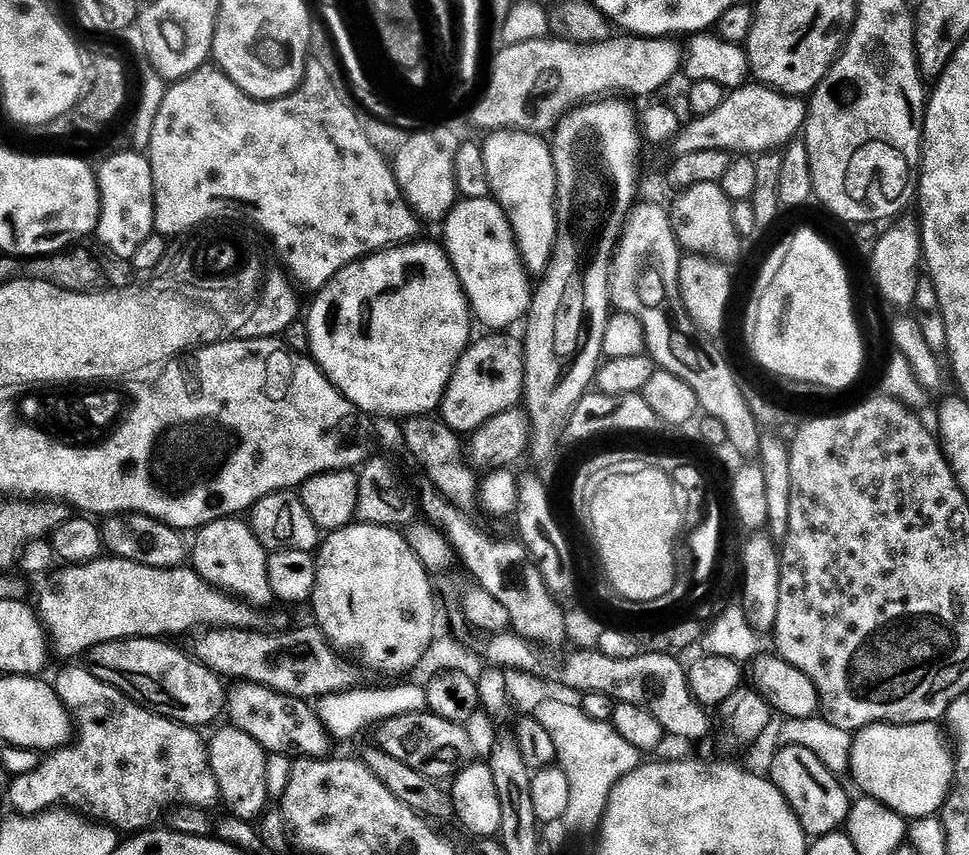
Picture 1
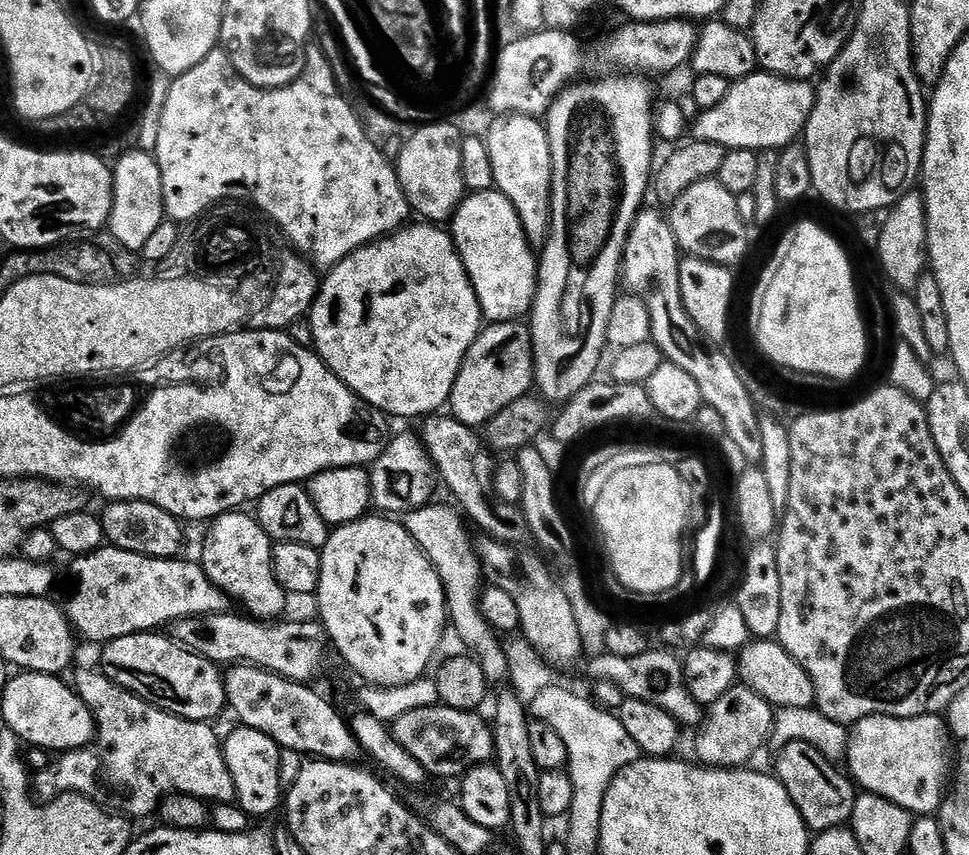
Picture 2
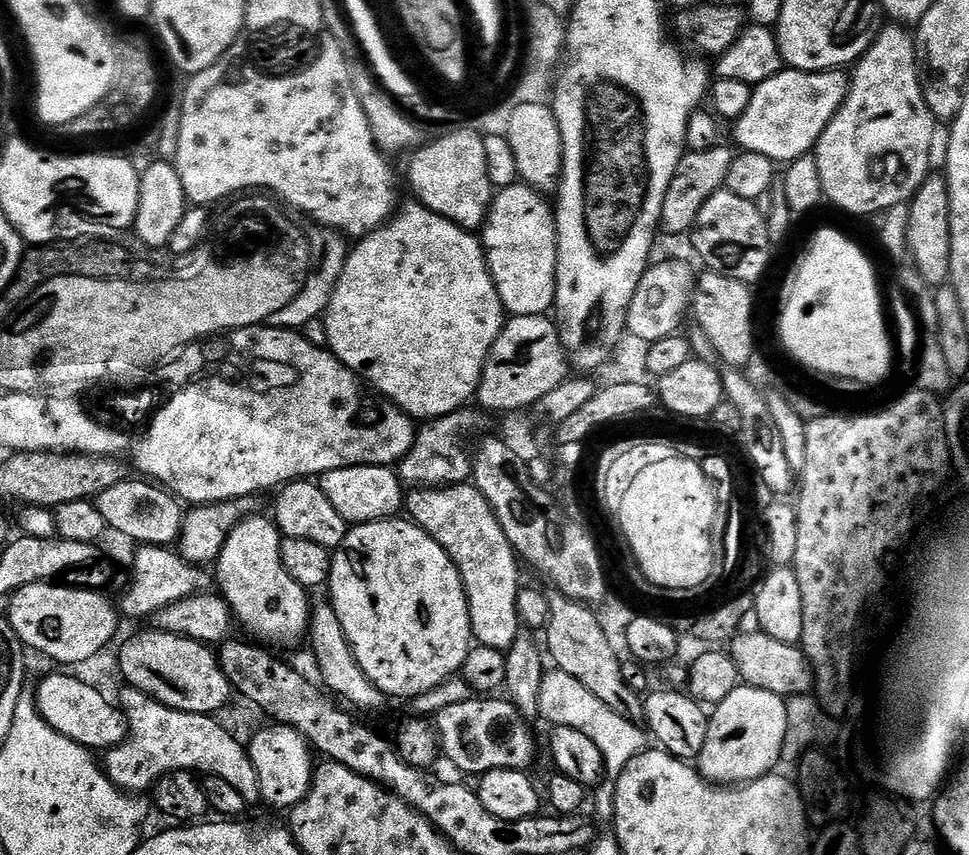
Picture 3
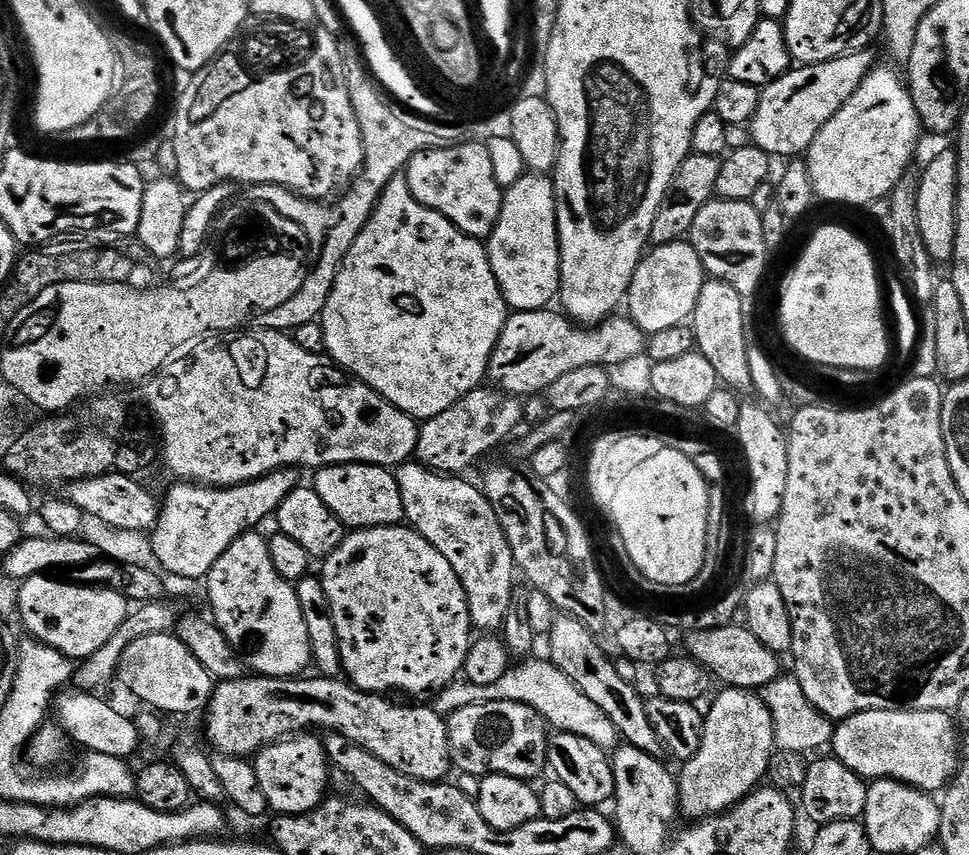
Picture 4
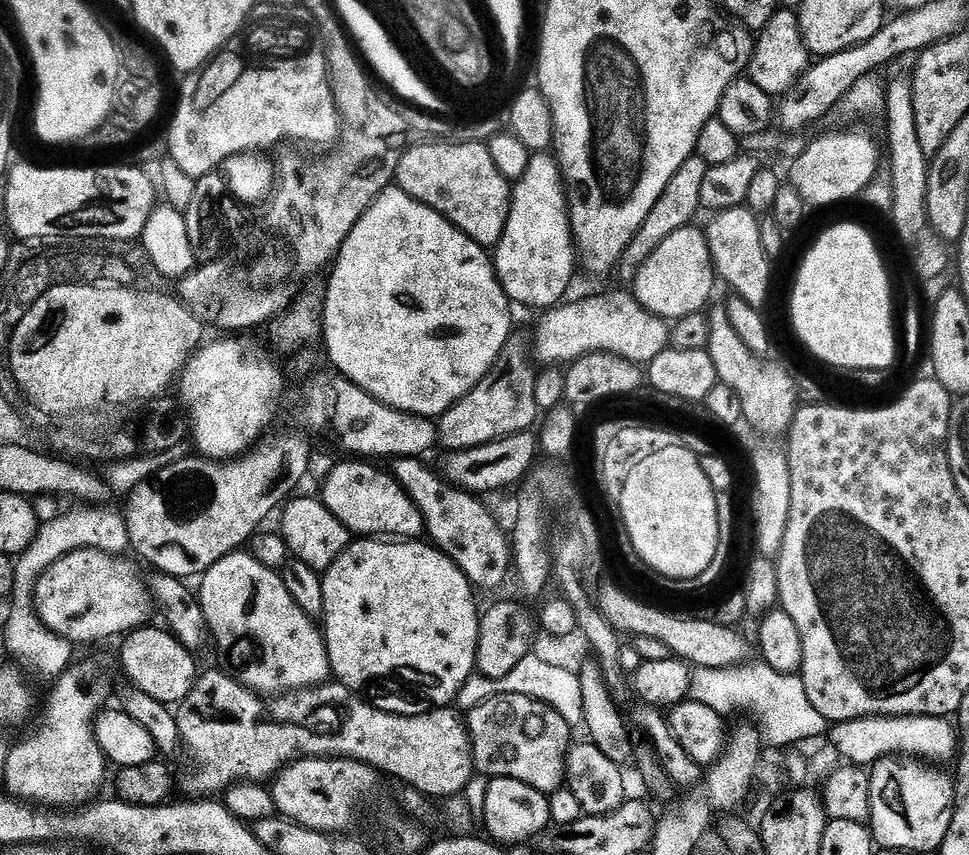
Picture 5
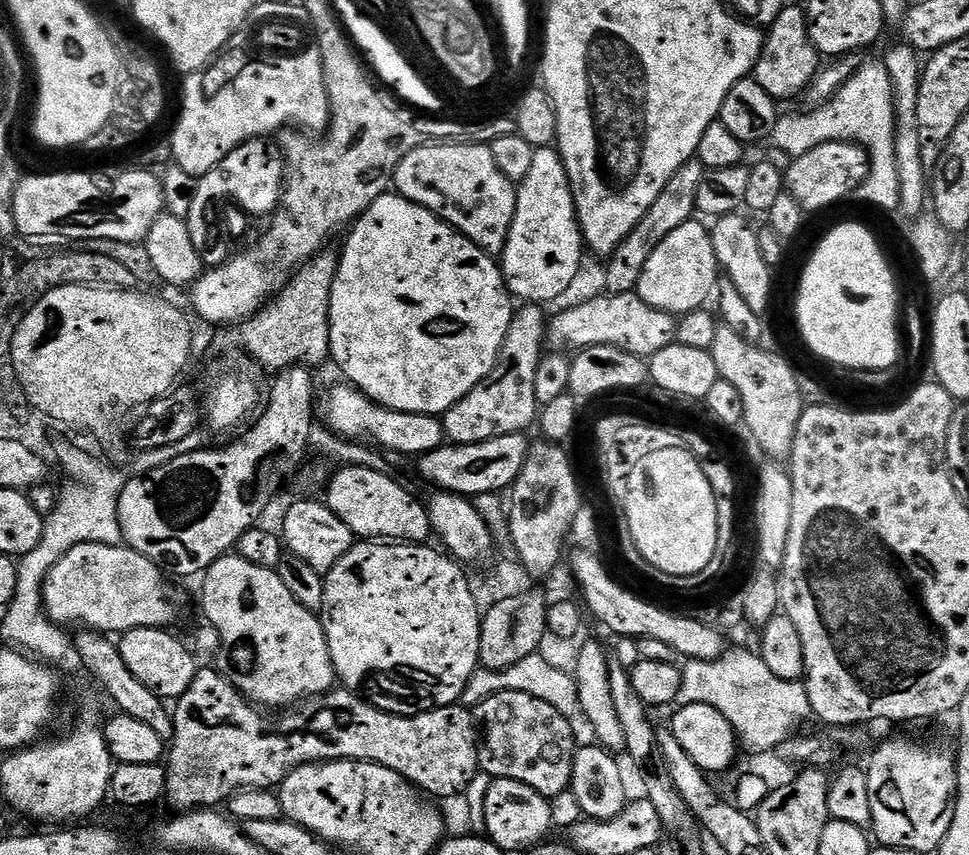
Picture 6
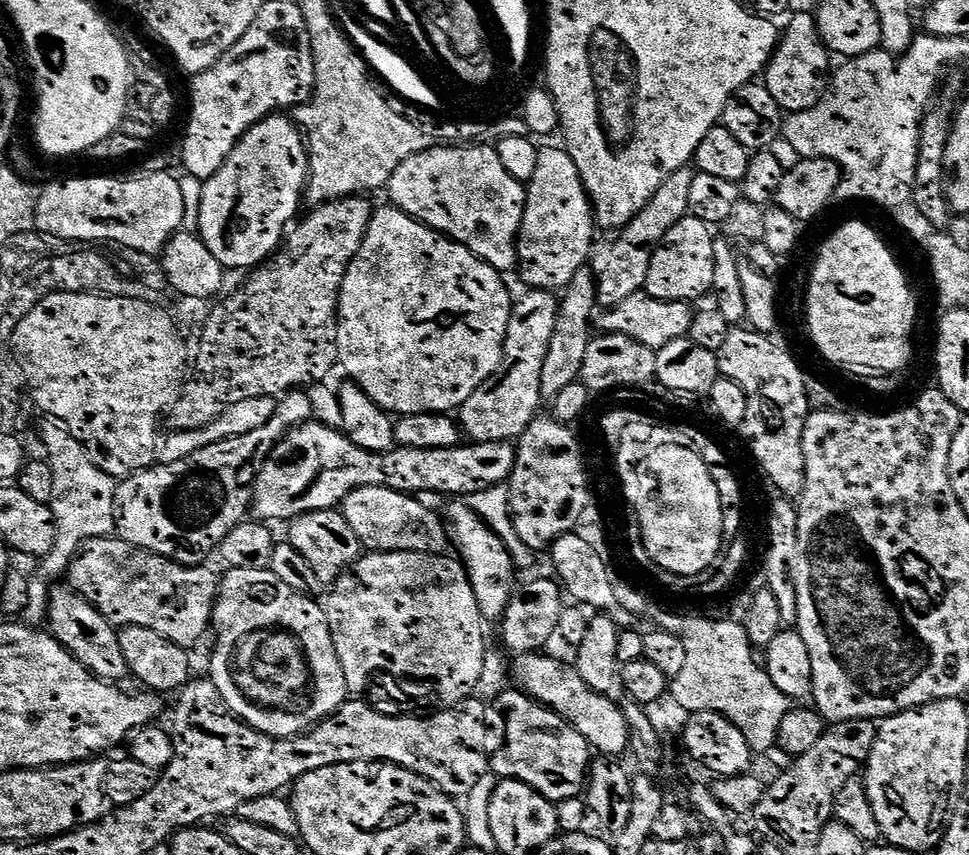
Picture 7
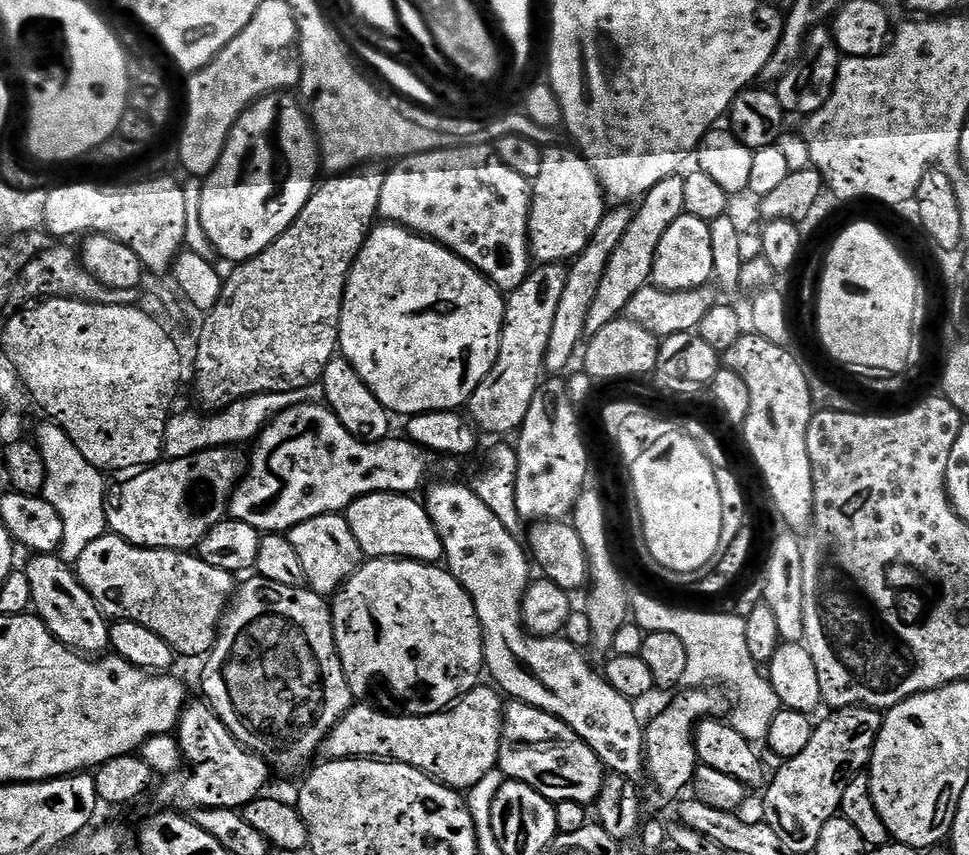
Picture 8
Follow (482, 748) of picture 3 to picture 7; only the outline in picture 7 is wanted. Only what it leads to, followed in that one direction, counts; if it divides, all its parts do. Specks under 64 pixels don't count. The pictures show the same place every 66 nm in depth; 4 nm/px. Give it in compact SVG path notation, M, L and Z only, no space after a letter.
M523 691L504 692L500 708L504 711L504 745L490 756L490 772L497 778L521 780L548 800L559 802L580 796L589 778L590 745L557 712L545 708Z

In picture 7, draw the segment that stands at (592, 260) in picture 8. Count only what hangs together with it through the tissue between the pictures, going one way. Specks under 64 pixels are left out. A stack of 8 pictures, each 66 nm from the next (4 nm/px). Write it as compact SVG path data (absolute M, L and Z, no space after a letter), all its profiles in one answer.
M585 266L578 270L563 289L558 300L556 310L556 325L554 326L553 337L550 338L550 346L546 354L546 360L542 362L542 386L540 387L541 397L547 401L554 401L560 391L570 386L574 381L580 380L582 362L586 358L586 346L590 339L588 323L593 323L594 313L598 308L596 298L596 276L593 269Z

